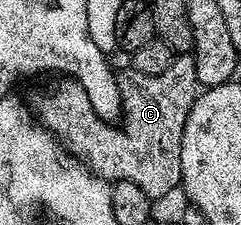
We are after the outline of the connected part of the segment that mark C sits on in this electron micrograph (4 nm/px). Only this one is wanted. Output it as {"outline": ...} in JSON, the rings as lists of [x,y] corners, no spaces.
{"outline":[[[190,54],[175,55],[172,66],[168,66],[168,70],[164,70],[164,74],[149,76],[148,74],[140,74],[133,70],[127,71],[127,73],[127,76],[124,76],[124,74],[118,76],[118,89],[122,95],[122,114],[120,117],[120,125],[122,124],[122,128],[114,128],[118,126],[99,118],[96,114],[96,110],[92,108],[92,102],[88,100],[88,94],[84,90],[84,86],[73,78],[59,79],[62,81],[60,81],[51,92],[46,92],[43,96],[36,97],[34,104],[32,103],[32,112],[38,123],[41,124],[47,132],[51,132],[55,138],[61,141],[61,143],[68,149],[70,155],[73,156],[74,159],[82,161],[82,163],[90,169],[93,175],[96,175],[107,182],[113,182],[115,180],[119,180],[120,182],[133,182],[135,186],[140,186],[140,190],[144,190],[144,194],[150,196],[151,201],[158,202],[158,199],[160,199],[161,196],[168,195],[173,188],[177,189],[182,183],[182,171],[180,170],[180,142],[184,138],[184,122],[188,122],[188,114],[194,105],[194,98],[199,95],[200,92],[200,85],[196,78],[194,57]]]}

